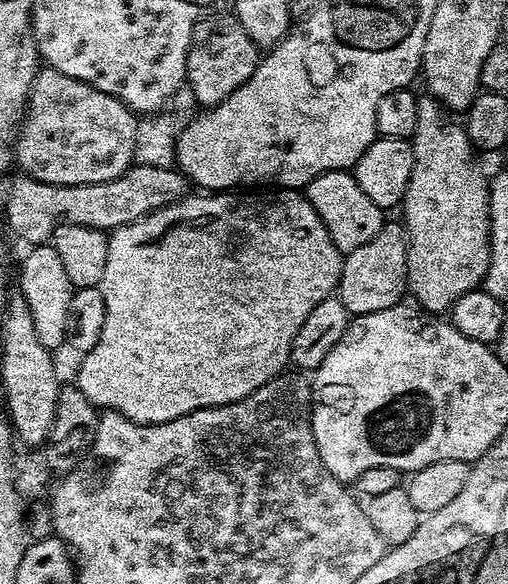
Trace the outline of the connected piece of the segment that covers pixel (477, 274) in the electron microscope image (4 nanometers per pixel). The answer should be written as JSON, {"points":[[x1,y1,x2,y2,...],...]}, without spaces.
{"points":[[424,94,419,97,418,122,410,137,416,161,402,201,402,223,408,236,408,292,416,295,415,303,429,314,447,313,454,302,462,298,462,294,481,287,492,253,492,219,488,197,490,180,487,175,484,177,476,161,477,149,472,147,463,123,455,124,451,118,444,105,432,96]]}

